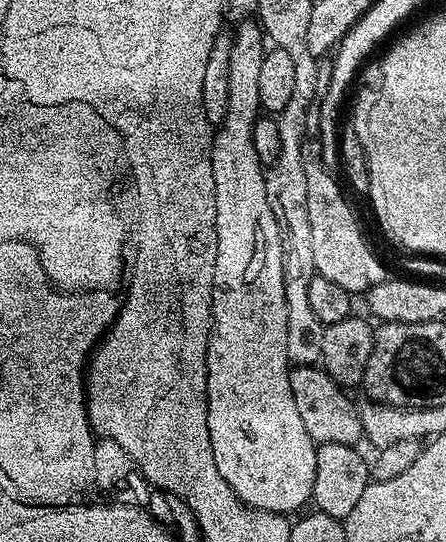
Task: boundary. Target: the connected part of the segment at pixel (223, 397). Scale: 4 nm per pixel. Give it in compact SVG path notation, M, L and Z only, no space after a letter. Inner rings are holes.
M257 21L242 22L238 31L233 31L231 59L229 63L229 95L226 119L213 131L210 148L210 163L212 176L216 180L216 264L214 265L214 284L210 290L210 313L212 325L210 339L206 345L206 419L208 420L208 436L210 447L216 460L216 468L220 468L220 476L228 480L232 492L241 500L243 507L252 510L269 510L271 514L289 515L289 510L301 511L305 502L311 501L316 480L316 452L318 446L308 436L308 428L304 428L304 420L300 420L300 412L296 412L296 400L292 400L290 387L291 367L286 360L286 333L288 332L288 308L282 283L282 233L278 227L276 216L272 216L272 208L268 204L266 191L266 175L262 161L256 156L256 148L252 148L252 128L260 117L260 64L264 60L268 46L264 41L261 26Z

